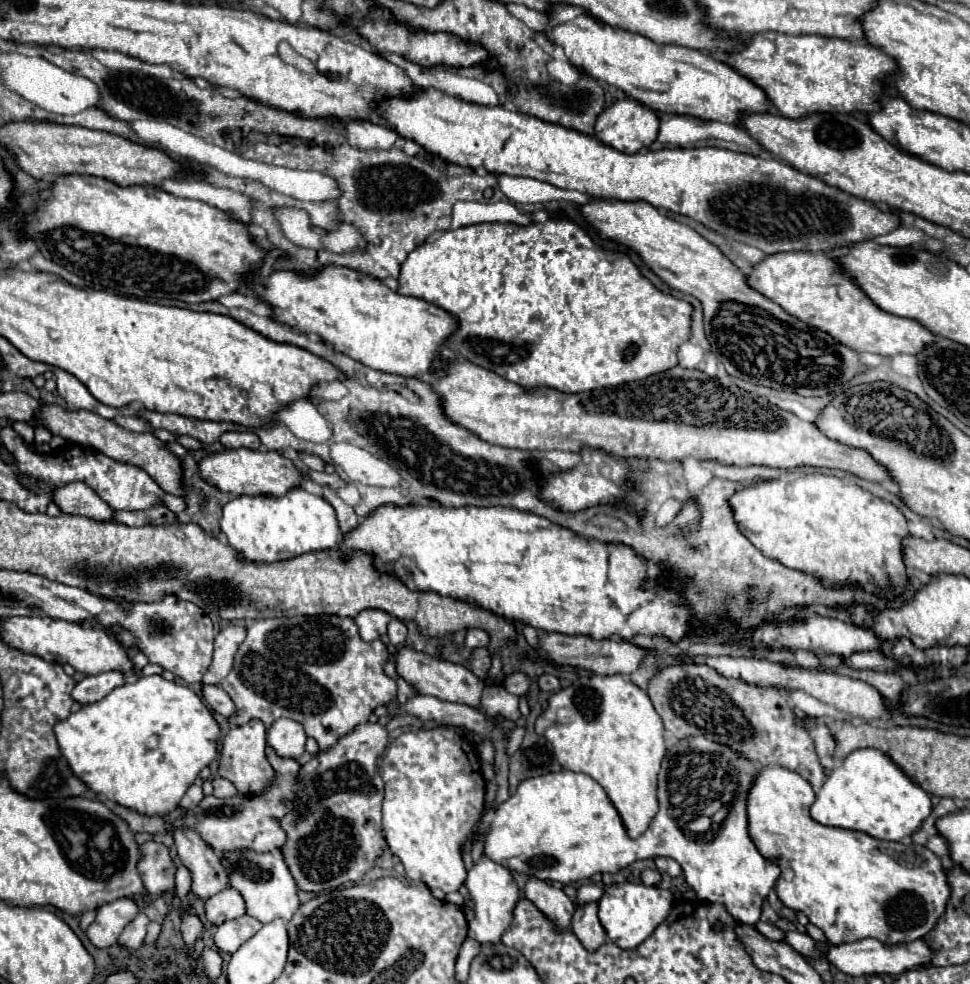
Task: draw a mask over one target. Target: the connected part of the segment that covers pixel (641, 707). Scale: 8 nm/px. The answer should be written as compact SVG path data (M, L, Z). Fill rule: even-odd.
M594 674L590 678L578 678L572 686L550 696L548 708L536 718L534 728L538 734L550 740L550 744L554 746L556 760L562 764L562 768L588 774L604 788L614 808L618 810L630 838L638 838L644 834L644 830L650 826L652 818L658 812L658 796L656 796L658 772L662 758L666 756L666 746L662 736L664 724L644 690L624 680L620 674L614 676Z

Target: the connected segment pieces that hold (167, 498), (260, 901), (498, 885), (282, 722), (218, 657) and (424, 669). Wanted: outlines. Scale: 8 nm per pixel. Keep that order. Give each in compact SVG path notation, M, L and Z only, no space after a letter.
M165 493L165 495L162 497L162 504L172 512L176 512L176 514L186 510L186 502L184 502L184 498L182 498L182 496L175 496Z
M236 850L222 856L224 868L230 878L230 886L236 888L246 900L246 914L260 920L262 924L272 922L276 918L288 922L300 908L298 900L298 884L290 874L280 852L258 854L252 850Z
M482 856L482 860L478 864L474 864L472 870L468 872L466 886L468 886L470 898L472 898L474 910L476 910L476 918L468 926L468 936L478 940L480 944L500 944L504 932L512 924L514 908L520 900L520 890L514 882L512 874L504 866L498 866L496 862Z
M278 718L270 726L266 742L280 758L298 758L306 750L306 734L302 726L290 718Z
M230 624L228 628L218 632L216 642L214 642L212 664L202 678L204 684L218 684L228 676L228 672L232 670L234 654L236 654L236 650L244 638L246 638L246 628L236 626L236 624Z
M404 646L404 648L400 648L394 654L394 664L396 664L396 672L408 684L412 684L418 690L418 694L438 696L440 700L450 700L450 702L458 702L458 704L480 708L480 694L482 694L484 684L466 666L450 662L450 660L444 660L444 658L430 656L426 652L418 652L418 650L410 648L410 646Z

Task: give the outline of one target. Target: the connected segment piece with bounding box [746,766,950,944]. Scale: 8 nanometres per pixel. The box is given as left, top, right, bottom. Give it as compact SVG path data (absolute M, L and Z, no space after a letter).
M782 766L760 768L748 792L748 834L758 852L780 866L776 894L784 906L806 914L824 930L830 944L862 938L898 944L930 932L950 898L940 858L926 846L906 846L822 826L810 818L814 798L812 786Z

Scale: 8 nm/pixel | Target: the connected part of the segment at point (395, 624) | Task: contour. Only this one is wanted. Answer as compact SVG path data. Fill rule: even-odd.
M392 618L390 620L390 626L388 626L388 638L390 638L390 642L394 644L394 646L400 646L402 642L404 642L404 638L406 638L406 624L402 622L402 620L398 620L398 618Z

